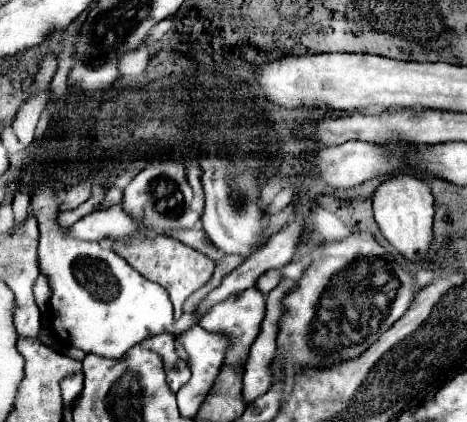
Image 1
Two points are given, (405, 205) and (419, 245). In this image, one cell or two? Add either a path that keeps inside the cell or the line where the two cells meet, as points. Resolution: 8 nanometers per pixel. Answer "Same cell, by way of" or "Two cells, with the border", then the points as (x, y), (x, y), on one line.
Same cell, by way of (414, 239)

